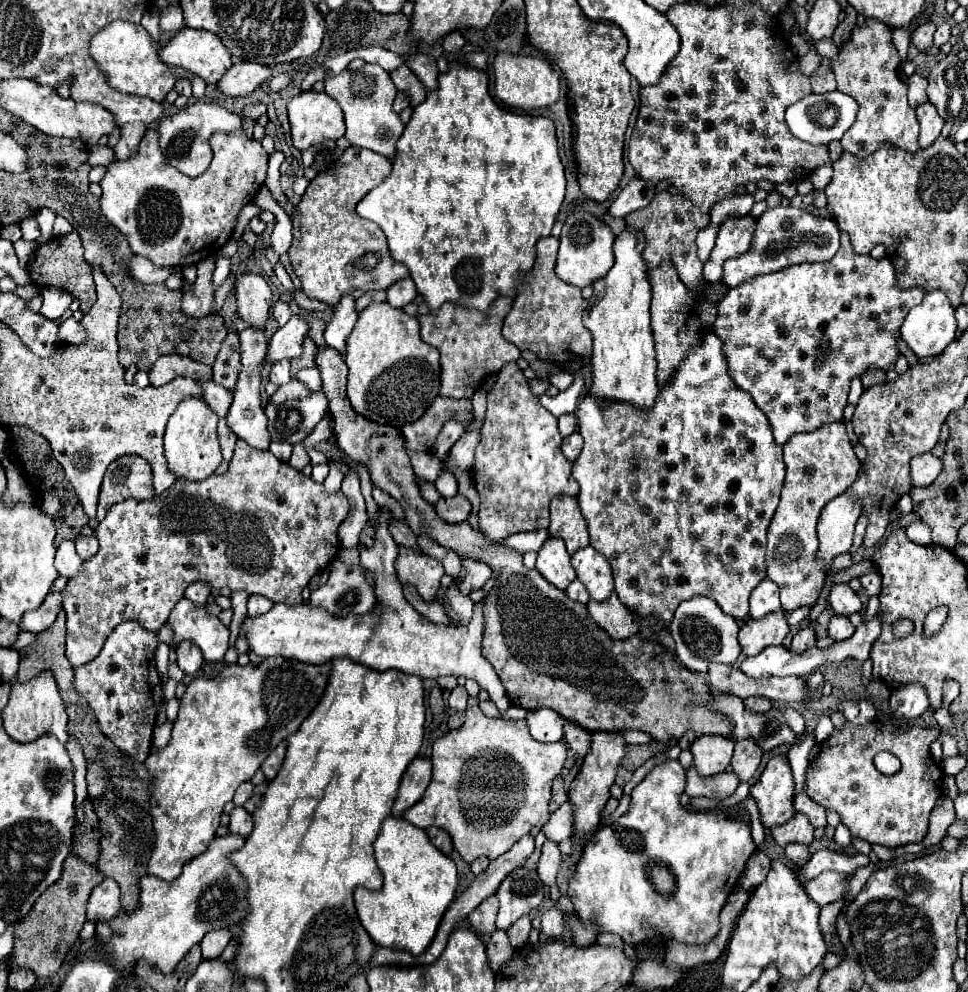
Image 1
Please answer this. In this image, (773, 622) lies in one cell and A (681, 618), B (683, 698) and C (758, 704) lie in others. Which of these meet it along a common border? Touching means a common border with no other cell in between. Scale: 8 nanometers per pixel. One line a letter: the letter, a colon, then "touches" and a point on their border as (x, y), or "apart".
A: touches (737, 640)
B: apart
C: apart

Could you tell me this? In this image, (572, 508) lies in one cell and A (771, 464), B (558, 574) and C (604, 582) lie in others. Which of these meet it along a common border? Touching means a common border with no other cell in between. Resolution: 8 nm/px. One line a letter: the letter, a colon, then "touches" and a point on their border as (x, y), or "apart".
A: touches (585, 520)
B: touches (563, 541)
C: touches (579, 549)

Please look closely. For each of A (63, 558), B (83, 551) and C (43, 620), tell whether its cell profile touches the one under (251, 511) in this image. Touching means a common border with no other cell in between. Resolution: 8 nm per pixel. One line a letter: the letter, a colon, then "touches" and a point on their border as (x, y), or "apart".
A: touches (78, 571)
B: touches (97, 550)
C: touches (61, 599)

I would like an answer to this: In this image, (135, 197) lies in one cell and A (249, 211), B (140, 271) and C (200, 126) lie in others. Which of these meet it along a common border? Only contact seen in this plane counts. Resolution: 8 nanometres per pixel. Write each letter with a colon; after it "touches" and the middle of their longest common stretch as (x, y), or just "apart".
A: touches (237, 216)
B: touches (154, 263)
C: touches (209, 147)

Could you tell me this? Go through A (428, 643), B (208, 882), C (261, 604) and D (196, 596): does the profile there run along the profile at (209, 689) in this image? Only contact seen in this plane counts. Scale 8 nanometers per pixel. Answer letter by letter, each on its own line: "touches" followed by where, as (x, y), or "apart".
A: touches (297, 660)
B: touches (184, 864)
C: apart
D: apart

